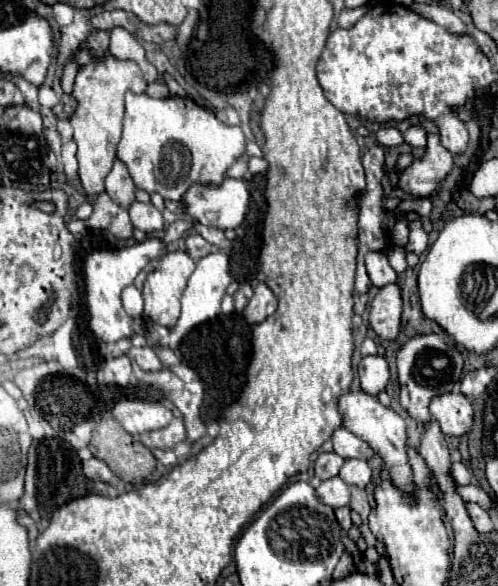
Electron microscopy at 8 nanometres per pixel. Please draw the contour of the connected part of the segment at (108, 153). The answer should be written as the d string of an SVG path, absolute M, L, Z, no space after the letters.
M103 55L103 57L95 57L93 61L89 61L75 79L75 89L73 89L73 97L77 99L77 111L75 115L69 119L73 125L73 139L77 143L77 161L79 161L79 179L87 191L87 195L97 195L101 193L105 187L105 175L111 169L111 163L117 155L117 143L121 139L121 123L123 123L123 115L125 115L125 93L143 93L147 87L147 81L143 79L143 71L139 69L139 65L135 61L123 61L117 59L113 55Z

